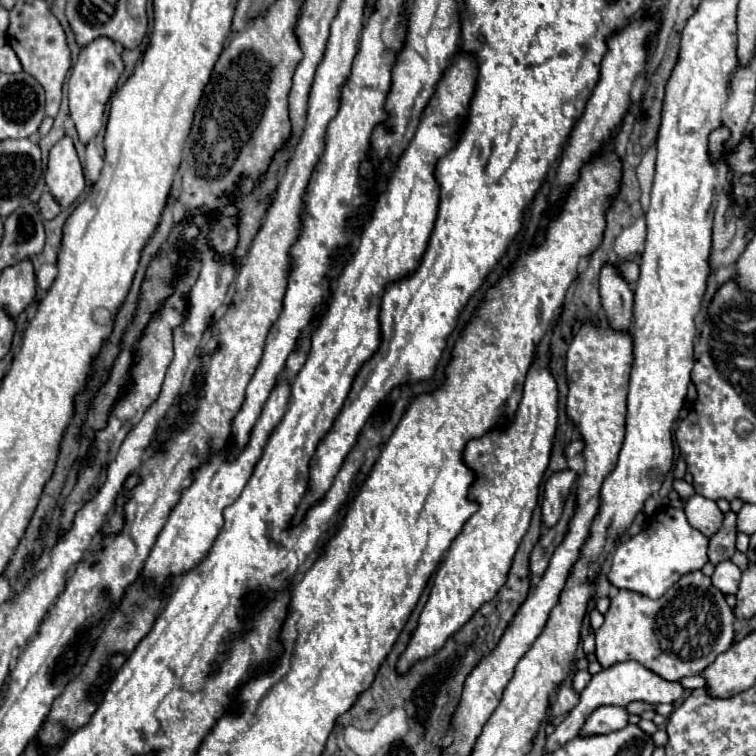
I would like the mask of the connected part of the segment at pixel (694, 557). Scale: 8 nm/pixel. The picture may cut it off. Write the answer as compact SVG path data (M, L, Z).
M665 507L639 535L623 539L617 545L607 577L619 589L629 589L649 599L659 599L673 583L679 581L681 575L701 569L709 561L705 557L707 545L709 539L687 523L687 517L681 509Z

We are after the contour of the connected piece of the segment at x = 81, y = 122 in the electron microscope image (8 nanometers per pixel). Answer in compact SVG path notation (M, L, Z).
M97 37L89 45L85 45L79 53L77 63L71 69L71 79L69 79L69 109L71 109L71 119L75 121L79 139L87 143L103 125L103 115L105 115L105 105L111 97L111 93L117 87L117 79L123 73L125 65L121 59L121 53L117 51L115 41L109 37Z

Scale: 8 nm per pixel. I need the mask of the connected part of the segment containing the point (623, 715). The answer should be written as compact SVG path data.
M603 705L597 707L587 723L581 729L581 735L595 735L595 733L609 733L609 731L617 731L623 729L629 723L629 711L625 707L617 707L617 705Z

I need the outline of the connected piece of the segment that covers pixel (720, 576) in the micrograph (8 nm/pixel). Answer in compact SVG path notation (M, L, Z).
M721 561L717 567L715 567L715 573L711 577L713 585L723 591L725 595L731 595L731 593L737 593L739 589L739 581L741 581L741 569L733 563L733 561Z

